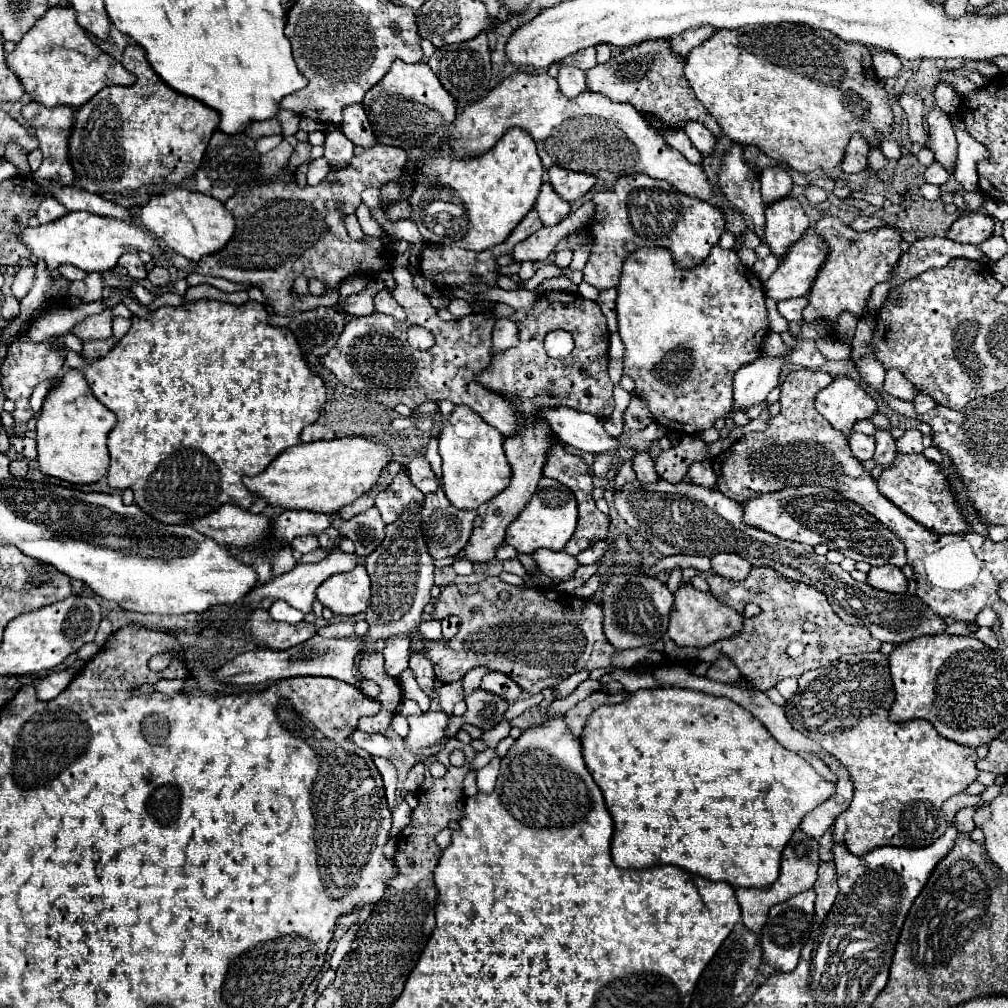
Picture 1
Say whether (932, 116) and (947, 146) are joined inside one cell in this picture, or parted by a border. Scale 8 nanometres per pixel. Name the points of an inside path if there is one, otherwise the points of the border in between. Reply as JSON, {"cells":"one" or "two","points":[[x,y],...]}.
{"cells":"one","points":[[946,146]]}

